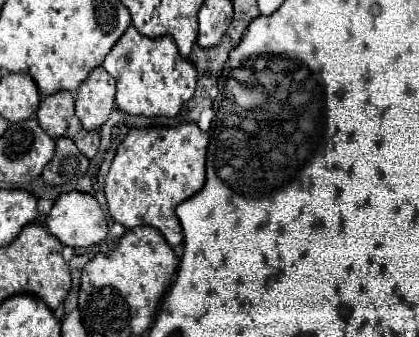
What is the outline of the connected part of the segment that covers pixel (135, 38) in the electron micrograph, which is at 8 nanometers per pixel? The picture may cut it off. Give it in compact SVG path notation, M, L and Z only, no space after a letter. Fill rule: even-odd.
M130 26L102 66L116 80L116 106L126 114L176 116L182 104L194 96L198 72L188 58L180 56L170 36L144 38L144 34Z

